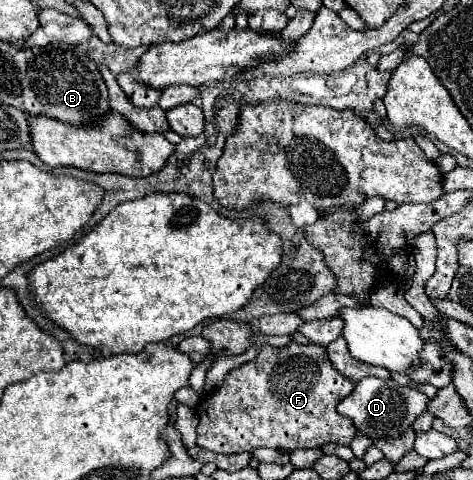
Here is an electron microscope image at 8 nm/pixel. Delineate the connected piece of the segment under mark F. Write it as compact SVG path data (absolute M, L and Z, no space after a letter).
M290 343L286 347L262 347L258 357L244 363L242 367L230 371L224 379L224 383L214 389L212 393L206 393L200 403L196 405L198 415L198 439L196 445L204 447L212 453L240 453L250 451L256 447L270 447L270 449L282 449L282 451L296 451L296 449L314 449L322 447L324 443L340 443L350 445L350 441L356 437L354 425L338 415L336 405L354 389L354 383L346 377L342 377L332 363L326 357L326 351L322 347L314 345L298 345Z

